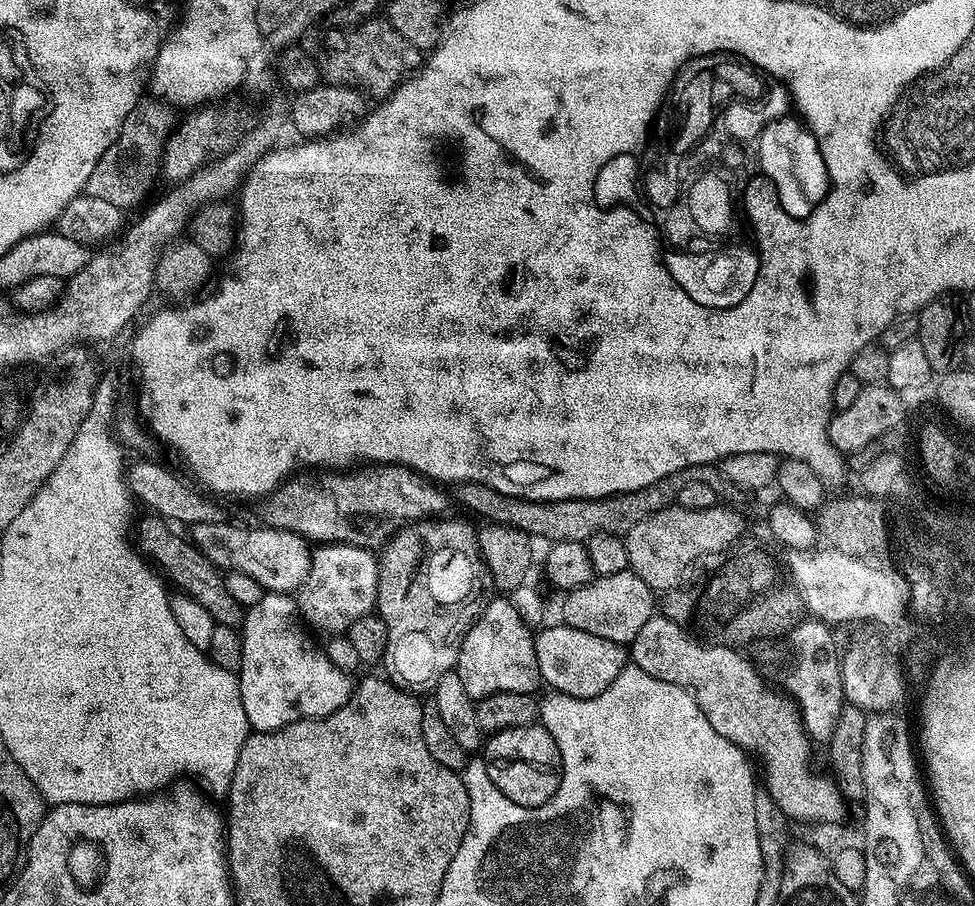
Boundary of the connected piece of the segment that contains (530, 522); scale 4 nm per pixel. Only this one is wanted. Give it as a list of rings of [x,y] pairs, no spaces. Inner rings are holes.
[[[699,464],[683,468],[681,472],[666,474],[666,478],[658,478],[658,482],[650,482],[648,488],[633,492],[619,492],[616,496],[603,496],[593,500],[526,500],[522,496],[502,494],[485,484],[470,482],[457,483],[456,500],[464,508],[469,508],[484,522],[503,524],[508,528],[522,530],[528,537],[541,536],[547,542],[578,542],[583,544],[592,536],[601,534],[626,534],[638,522],[646,522],[654,514],[673,507],[682,486],[689,482],[706,482],[710,490],[714,490],[717,501],[728,506],[739,505],[739,500],[746,496],[745,489],[738,482],[732,482],[715,464]]]

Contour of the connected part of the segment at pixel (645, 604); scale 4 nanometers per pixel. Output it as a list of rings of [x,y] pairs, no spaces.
[[[631,570],[596,576],[586,586],[573,588],[565,596],[568,597],[564,600],[563,623],[585,631],[586,634],[594,634],[625,646],[631,645],[632,640],[638,638],[638,630],[642,630],[642,626],[646,626],[654,614],[654,590],[646,586],[646,582],[642,582],[642,578],[638,578],[638,574]]]

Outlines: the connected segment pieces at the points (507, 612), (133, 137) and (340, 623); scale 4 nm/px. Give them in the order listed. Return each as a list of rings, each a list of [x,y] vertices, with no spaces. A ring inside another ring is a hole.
[[[489,599],[460,644],[454,670],[458,678],[462,678],[462,686],[466,686],[466,694],[470,694],[473,702],[499,692],[535,693],[536,687],[541,687],[533,629],[522,620],[511,599]]]
[[[137,110],[129,114],[110,150],[106,150],[98,166],[94,166],[94,174],[90,174],[84,192],[94,198],[102,198],[102,202],[114,202],[114,206],[122,210],[138,207],[155,186],[160,168],[162,172],[164,145],[173,132],[172,116],[168,112]]]
[[[337,542],[334,544],[325,544],[317,547],[312,557],[312,569],[308,572],[307,579],[304,580],[303,586],[299,588],[298,595],[295,597],[297,608],[305,625],[313,629],[321,628],[327,634],[344,634],[358,618],[369,615],[376,606],[376,587],[380,570],[378,560],[375,555],[371,556],[368,548],[359,548],[353,544]]]

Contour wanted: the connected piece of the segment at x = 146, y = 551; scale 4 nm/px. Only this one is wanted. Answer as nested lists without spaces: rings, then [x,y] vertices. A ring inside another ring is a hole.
[[[148,514],[148,517],[140,524],[140,540],[138,536],[138,548],[141,553],[157,569],[164,568],[163,575],[169,581],[173,580],[177,584],[177,589],[183,592],[183,595],[192,596],[212,616],[217,624],[230,626],[239,629],[244,623],[244,605],[238,603],[234,594],[230,594],[227,579],[222,575],[221,569],[212,564],[201,554],[200,549],[192,543],[191,539],[175,536],[171,532],[173,529],[161,517],[155,514]]]

